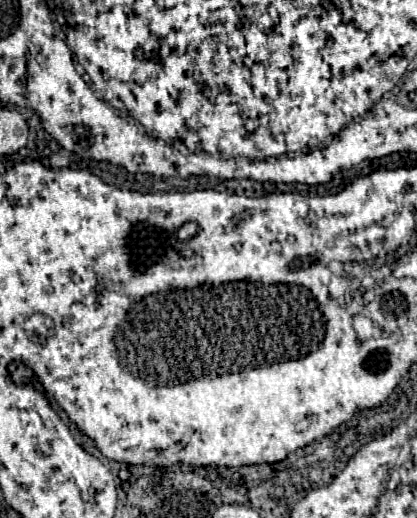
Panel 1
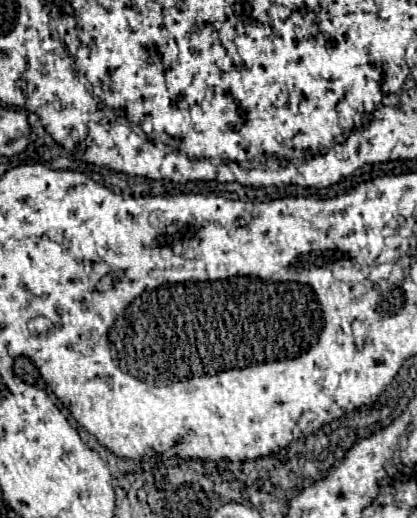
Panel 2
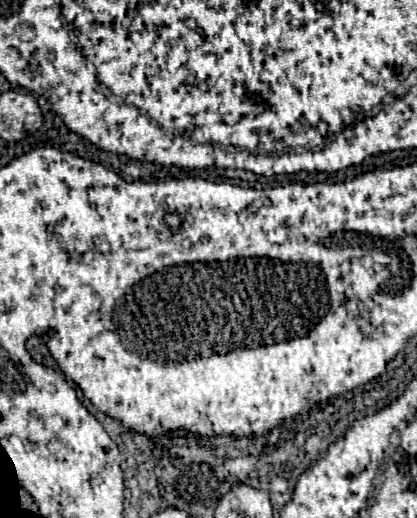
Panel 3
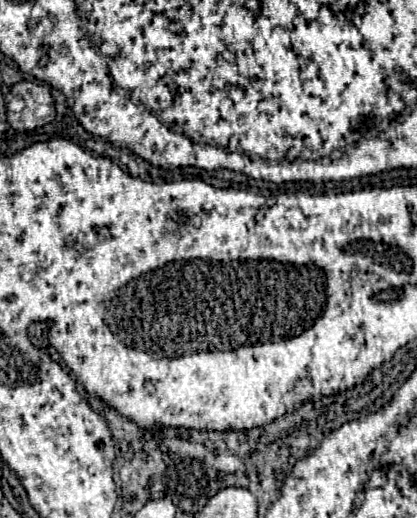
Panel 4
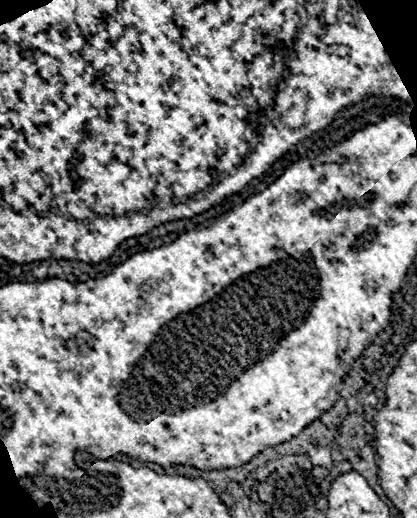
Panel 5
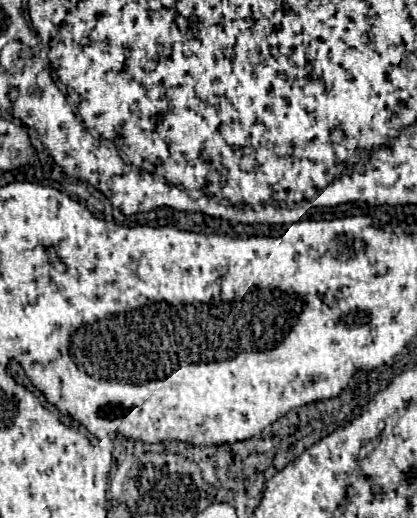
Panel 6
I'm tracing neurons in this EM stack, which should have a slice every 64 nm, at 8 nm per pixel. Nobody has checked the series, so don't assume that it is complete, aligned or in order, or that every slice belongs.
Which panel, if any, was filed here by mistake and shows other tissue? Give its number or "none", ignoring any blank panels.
none

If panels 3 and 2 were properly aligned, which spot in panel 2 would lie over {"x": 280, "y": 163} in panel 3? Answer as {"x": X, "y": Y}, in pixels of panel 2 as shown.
{"x": 271, "y": 181}

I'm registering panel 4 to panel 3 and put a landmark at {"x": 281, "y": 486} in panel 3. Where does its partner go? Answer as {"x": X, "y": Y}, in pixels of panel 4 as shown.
{"x": 271, "y": 489}

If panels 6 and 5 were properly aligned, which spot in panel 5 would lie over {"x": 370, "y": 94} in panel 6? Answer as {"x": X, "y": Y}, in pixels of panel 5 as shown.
{"x": 245, "y": 38}

